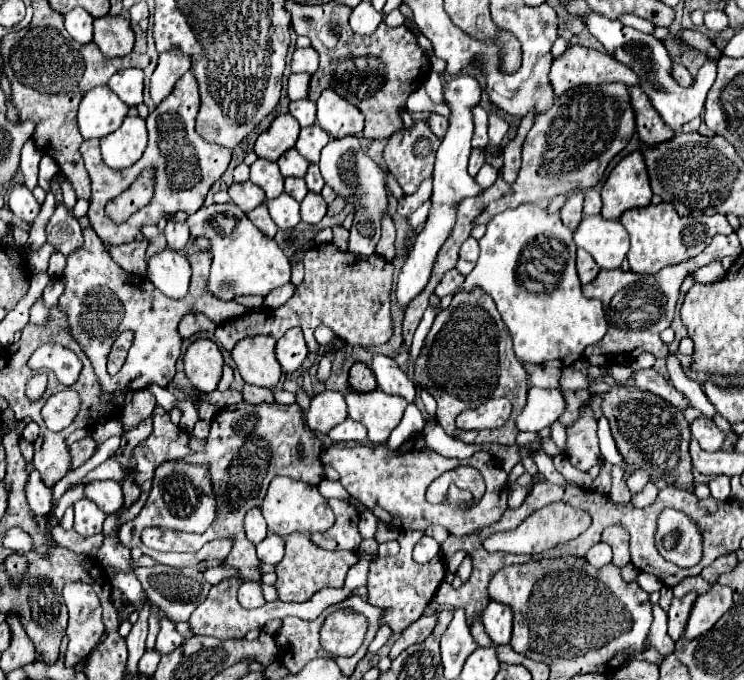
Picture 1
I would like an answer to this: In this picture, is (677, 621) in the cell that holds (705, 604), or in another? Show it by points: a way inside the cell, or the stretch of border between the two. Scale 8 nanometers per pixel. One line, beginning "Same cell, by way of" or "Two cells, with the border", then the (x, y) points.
Two cells, with the border (683, 638), (684, 631), (688, 623), (688, 619), (690, 618), (691, 610), (693, 609), (694, 603), (696, 602), (696, 599), (699, 597), (699, 595)

